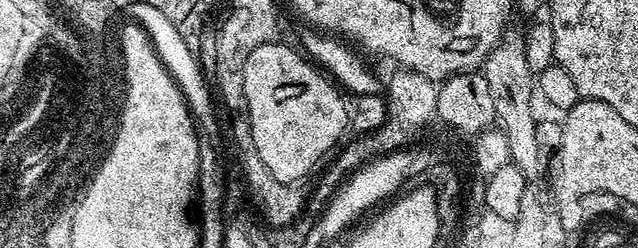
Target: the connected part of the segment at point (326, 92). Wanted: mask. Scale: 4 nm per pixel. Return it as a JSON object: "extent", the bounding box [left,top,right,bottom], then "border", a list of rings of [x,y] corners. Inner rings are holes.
{"extent":[246,44,348,183],"border":[[[280,44],[258,47],[258,51],[250,51],[250,59],[246,59],[247,115],[260,153],[277,178],[295,177],[300,183],[320,160],[323,162],[337,148],[346,133],[348,112],[341,90],[307,56]]]}

